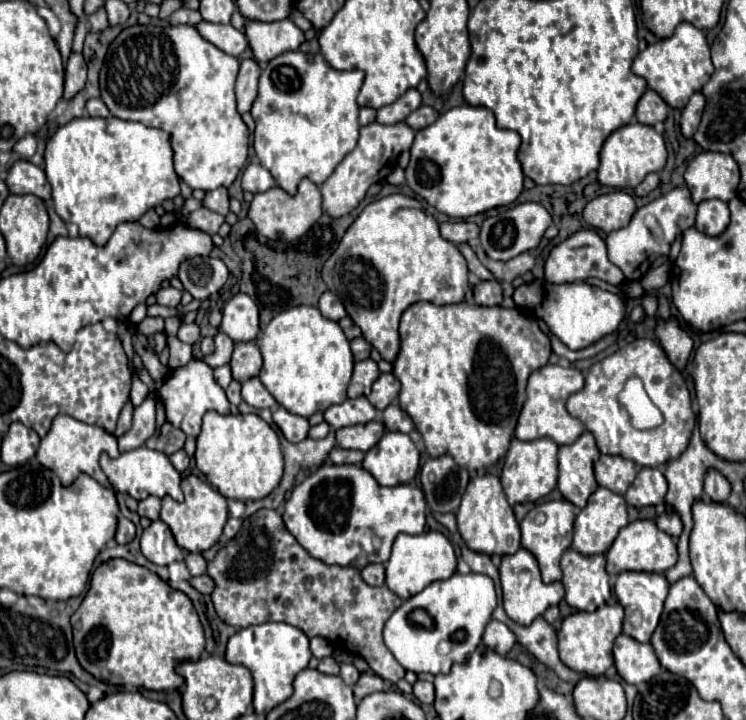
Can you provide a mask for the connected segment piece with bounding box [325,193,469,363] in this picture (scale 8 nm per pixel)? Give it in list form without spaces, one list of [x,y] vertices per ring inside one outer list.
[[[389,195],[379,201],[369,203],[359,217],[345,231],[339,247],[327,259],[325,267],[333,281],[333,289],[343,301],[353,323],[363,331],[363,337],[381,353],[389,363],[395,361],[399,353],[399,317],[401,313],[417,301],[429,301],[435,305],[461,303],[467,291],[467,263],[459,249],[441,237],[437,221],[417,207],[417,201],[405,195]]]

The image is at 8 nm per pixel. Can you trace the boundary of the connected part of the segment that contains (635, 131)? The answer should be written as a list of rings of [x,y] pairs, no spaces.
[[[627,123],[613,131],[601,149],[601,161],[597,169],[597,179],[601,185],[607,187],[637,187],[647,173],[651,171],[661,171],[667,161],[667,149],[663,137],[651,127],[643,123]]]

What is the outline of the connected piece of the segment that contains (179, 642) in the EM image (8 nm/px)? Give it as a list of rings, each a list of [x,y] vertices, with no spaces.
[[[109,559],[95,569],[91,587],[83,603],[71,615],[71,625],[75,653],[81,667],[93,677],[111,685],[145,687],[153,691],[179,689],[183,685],[183,677],[175,673],[175,665],[179,661],[199,659],[205,649],[203,627],[191,599],[183,591],[177,591],[169,583],[159,579],[147,567],[141,567],[127,559]]]

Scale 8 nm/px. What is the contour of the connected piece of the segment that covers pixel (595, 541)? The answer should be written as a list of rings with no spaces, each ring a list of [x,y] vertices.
[[[599,487],[575,519],[573,549],[583,555],[605,553],[621,527],[629,523],[623,495]]]

